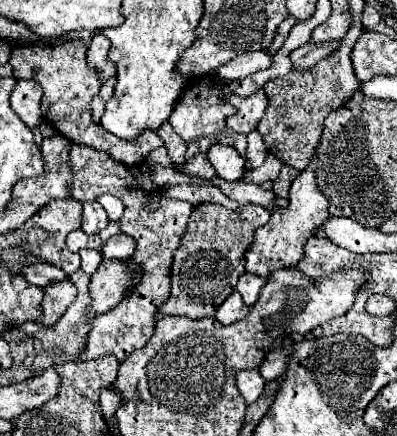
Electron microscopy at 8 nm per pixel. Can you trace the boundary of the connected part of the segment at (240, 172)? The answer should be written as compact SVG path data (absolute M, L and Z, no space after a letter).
M220 143L212 145L208 151L208 161L224 181L238 181L244 177L244 159L234 147L226 147Z

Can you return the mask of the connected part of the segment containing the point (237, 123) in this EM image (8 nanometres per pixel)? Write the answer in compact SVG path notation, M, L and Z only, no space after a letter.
M256 91L254 95L250 97L238 97L238 95L228 95L226 97L228 103L232 103L236 107L236 115L228 117L228 127L236 133L244 133L248 135L250 131L256 129L258 121L262 119L264 111L266 111L266 105L268 105L268 99L264 95L264 91Z

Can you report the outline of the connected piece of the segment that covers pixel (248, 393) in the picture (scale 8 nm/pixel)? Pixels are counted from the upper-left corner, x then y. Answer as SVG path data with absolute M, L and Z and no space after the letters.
M240 371L238 377L236 377L236 385L238 385L238 391L242 393L242 397L246 399L246 403L254 403L262 391L264 391L264 377L258 373L258 371Z

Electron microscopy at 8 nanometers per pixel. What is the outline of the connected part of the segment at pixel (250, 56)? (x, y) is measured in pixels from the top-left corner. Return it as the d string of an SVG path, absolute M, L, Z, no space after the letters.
M252 51L252 53L244 53L236 59L232 59L230 63L222 65L220 69L214 71L214 75L222 77L222 79L242 79L246 75L250 75L252 71L258 69L266 69L272 63L272 55L268 55L266 51Z

